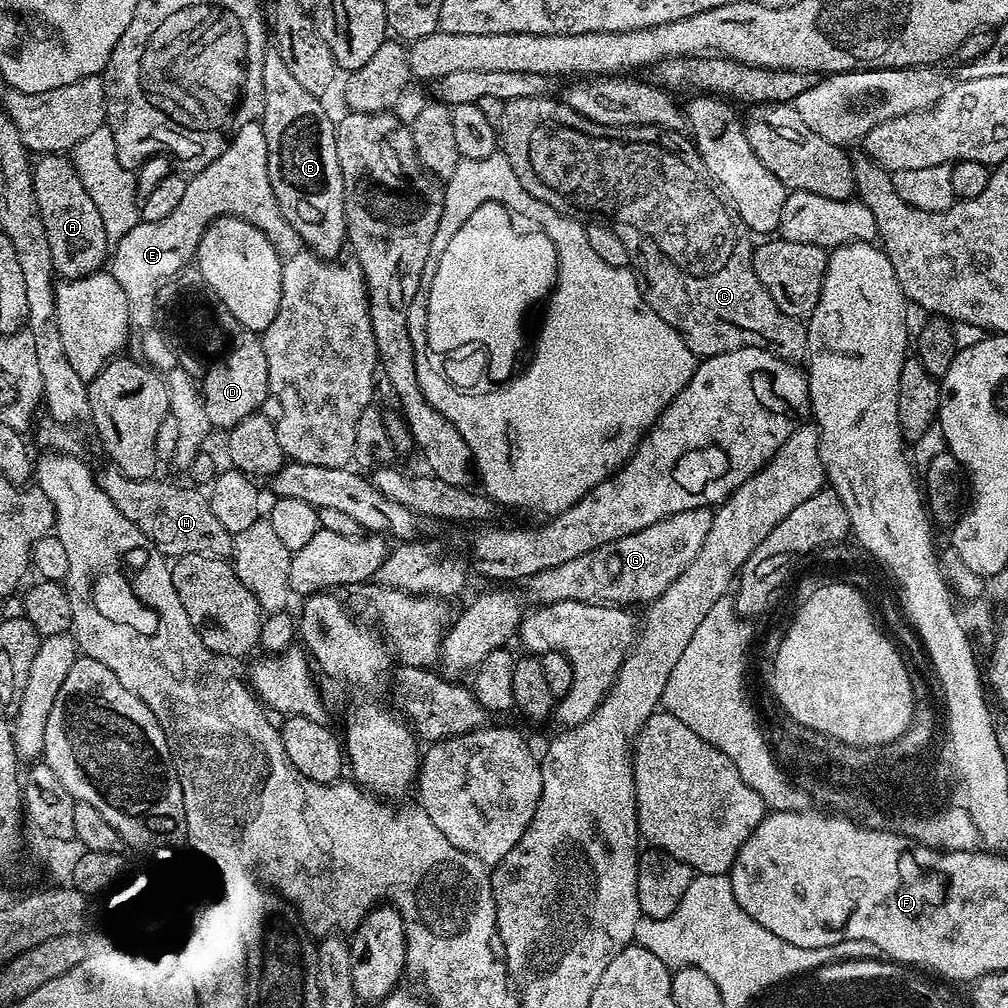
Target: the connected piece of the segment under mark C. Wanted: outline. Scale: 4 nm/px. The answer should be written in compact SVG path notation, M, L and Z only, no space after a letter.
M535 96L534 98L514 98L506 103L506 118L502 118L502 126L498 130L498 140L510 166L514 166L514 174L518 174L518 182L522 182L522 186L526 186L526 190L530 190L530 194L534 194L534 198L546 202L546 206L554 206L554 210L558 210L562 214L577 218L592 216L588 218L595 218L612 228L614 234L618 234L618 238L622 238L622 246L626 246L631 267L638 273L638 283L644 294L644 301L650 306L650 310L654 310L654 314L658 314L658 318L662 318L662 322L674 326L674 330L680 332L680 337L687 342L690 350L698 358L726 354L730 350L739 348L767 348L783 360L803 361L808 351L807 327L797 317L782 314L782 310L778 310L774 298L770 298L770 294L766 294L766 286L762 286L762 282L758 282L758 274L754 274L754 262L752 261L754 233L751 228L746 226L746 222L740 220L738 210L729 202L728 195L721 190L717 180L708 174L696 145L692 143L691 139L687 135L659 128L639 126L607 128L598 122L590 122L590 118L582 118L582 114L570 110L568 105L559 99L556 99L557 101L552 99L548 96Z

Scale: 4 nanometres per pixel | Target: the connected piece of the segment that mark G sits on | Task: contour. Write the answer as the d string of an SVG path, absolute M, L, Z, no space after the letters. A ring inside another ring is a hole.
M712 508L679 512L654 522L654 526L646 526L646 530L638 530L638 534L618 538L578 558L570 558L570 562L562 562L562 566L550 566L550 570L542 570L527 580L531 603L536 606L554 602L647 605L659 598L662 590L694 562L698 550L702 550L702 542L706 542L706 534L710 534L713 515Z

